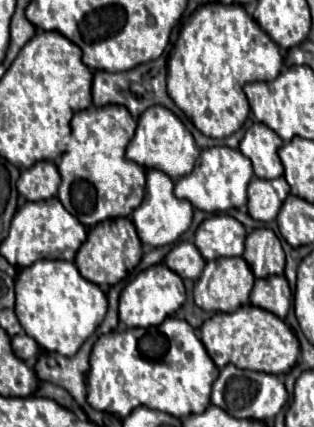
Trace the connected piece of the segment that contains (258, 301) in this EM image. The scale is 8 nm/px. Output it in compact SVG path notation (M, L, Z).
M268 276L256 280L250 302L258 308L264 308L278 318L286 318L292 302L292 292L288 286L288 280L284 276Z

